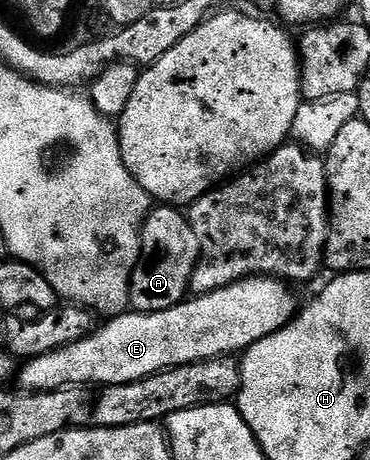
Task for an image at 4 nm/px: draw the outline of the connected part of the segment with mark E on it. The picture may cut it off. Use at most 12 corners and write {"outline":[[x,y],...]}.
{"outline":[[276,277],[126,311],[28,358],[20,388],[130,385],[293,320]]}

